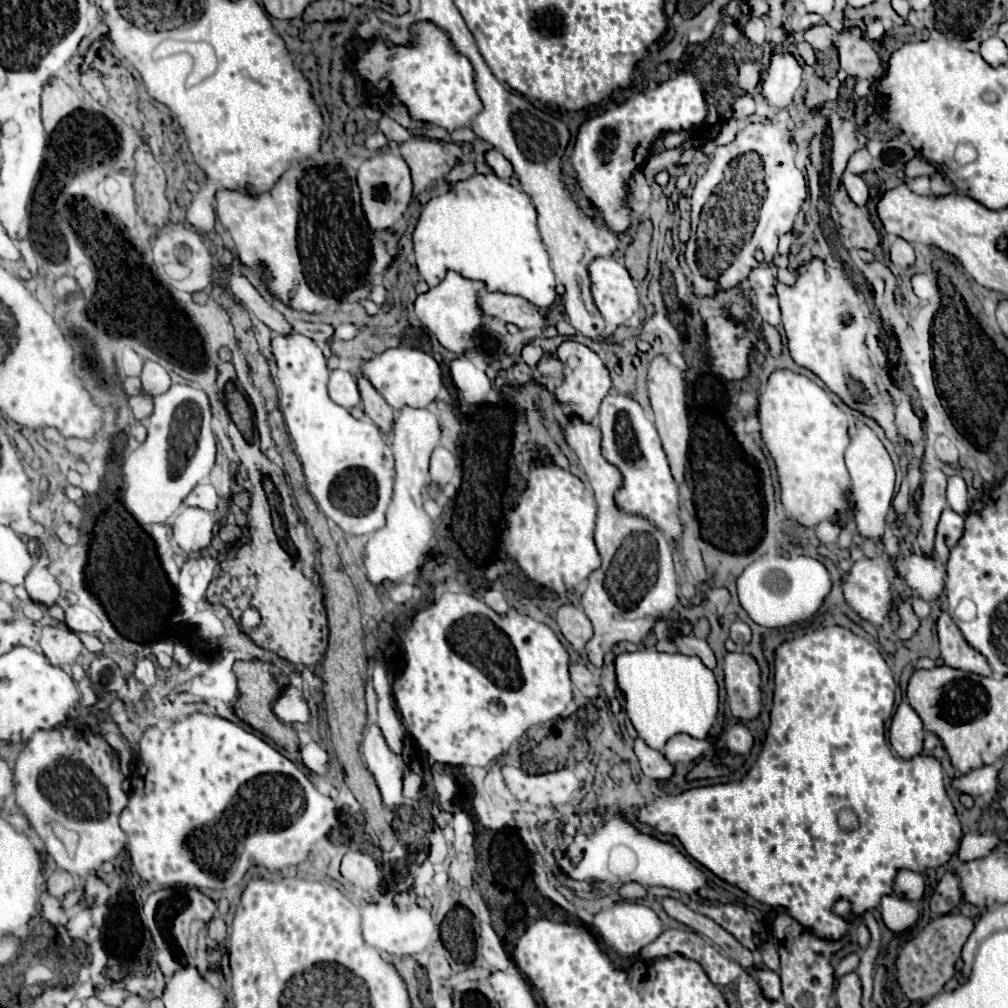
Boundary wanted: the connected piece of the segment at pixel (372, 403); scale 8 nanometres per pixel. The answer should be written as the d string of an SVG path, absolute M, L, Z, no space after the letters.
M364 376L358 378L358 388L360 388L360 396L362 396L364 414L370 416L370 420L380 428L380 432L384 436L390 434L392 424L394 424L392 408L388 408L386 400L376 392L376 388L372 388L372 384L368 384L368 380L364 380Z

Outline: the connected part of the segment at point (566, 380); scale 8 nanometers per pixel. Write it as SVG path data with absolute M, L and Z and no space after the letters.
M566 340L558 348L558 358L560 358L562 368L564 368L564 378L554 388L554 396L556 396L556 402L558 402L560 410L562 410L562 414L568 420L580 418L582 422L594 422L598 412L600 412L602 398L608 394L608 390L612 386L608 370L604 368L602 360L592 350L588 350L586 346L578 344L574 340Z

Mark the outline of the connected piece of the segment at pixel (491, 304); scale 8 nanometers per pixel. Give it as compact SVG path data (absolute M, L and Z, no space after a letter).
M480 292L480 308L486 316L516 328L544 328L546 316L526 298L502 292Z

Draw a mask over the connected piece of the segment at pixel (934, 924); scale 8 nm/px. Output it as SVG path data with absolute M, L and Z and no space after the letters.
M950 912L932 920L926 928L922 928L912 940L900 944L896 956L896 982L902 994L910 1002L924 1002L932 998L936 992L944 990L944 984L954 976L956 960L960 958L962 946L974 928L974 920L962 916L960 912Z

